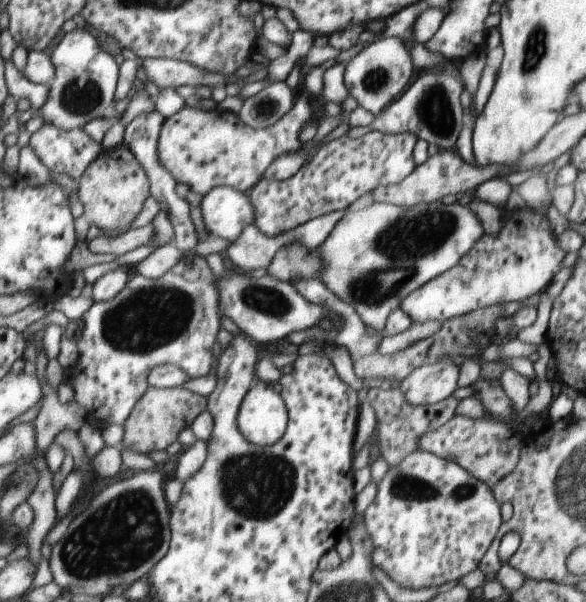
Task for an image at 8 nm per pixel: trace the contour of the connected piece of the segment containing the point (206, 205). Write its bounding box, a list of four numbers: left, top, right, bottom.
[200,186,256,242]

